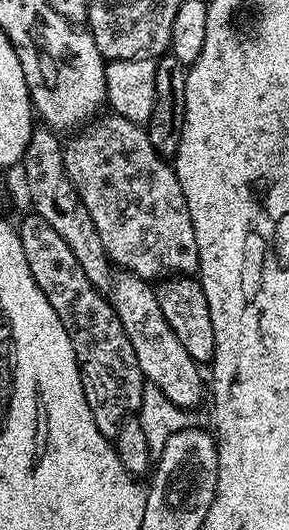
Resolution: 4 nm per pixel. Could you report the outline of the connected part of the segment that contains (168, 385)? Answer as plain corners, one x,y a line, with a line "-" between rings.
120,271
116,275
115,281
111,284
109,299
112,307
115,308
117,318
121,320
126,334
129,336
129,342
133,344
133,351
137,356
138,365
143,371
143,377
148,385
156,387
169,398
170,402
175,403
178,407
186,410
195,410
199,403
205,400
205,376
201,373
200,365
196,364
193,358
181,346
177,334
173,334
173,329
169,322
165,322
165,314
161,314
161,306
157,306
155,297
155,288
140,276
135,276
132,272

